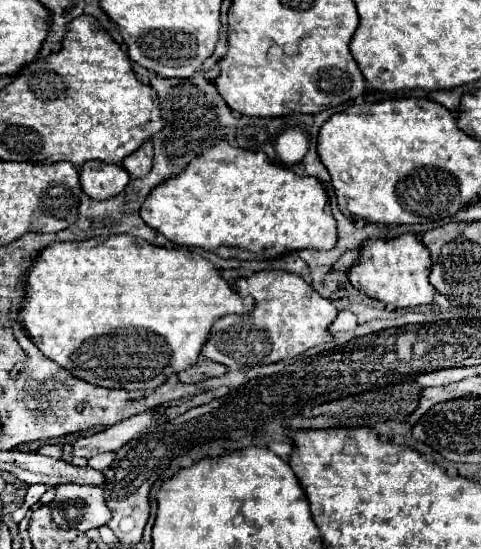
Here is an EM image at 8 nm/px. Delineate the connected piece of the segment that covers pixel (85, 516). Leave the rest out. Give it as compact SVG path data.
M58 485L52 519L64 529L88 531L110 521L110 509L104 503L104 489L92 485Z

